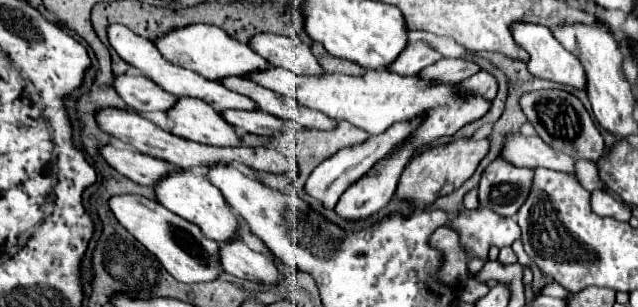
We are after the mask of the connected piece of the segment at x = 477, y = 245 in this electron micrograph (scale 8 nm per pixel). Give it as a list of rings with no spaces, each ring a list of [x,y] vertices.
[[[475,208],[475,210],[459,210],[455,218],[447,224],[459,234],[459,242],[469,258],[481,258],[487,260],[489,248],[497,246],[511,246],[513,240],[521,236],[521,230],[517,226],[515,218],[503,218],[487,208]]]

